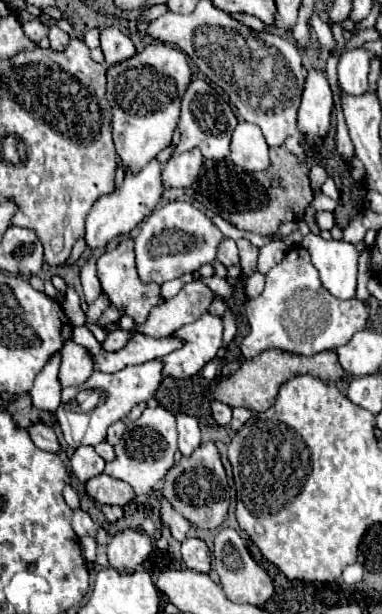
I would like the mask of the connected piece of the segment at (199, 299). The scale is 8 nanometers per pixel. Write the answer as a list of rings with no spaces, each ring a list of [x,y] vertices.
[[[193,280],[185,284],[175,298],[153,306],[147,320],[143,324],[135,324],[129,330],[129,336],[145,334],[151,338],[167,338],[177,328],[191,324],[205,314],[213,296],[215,294],[201,280]]]

